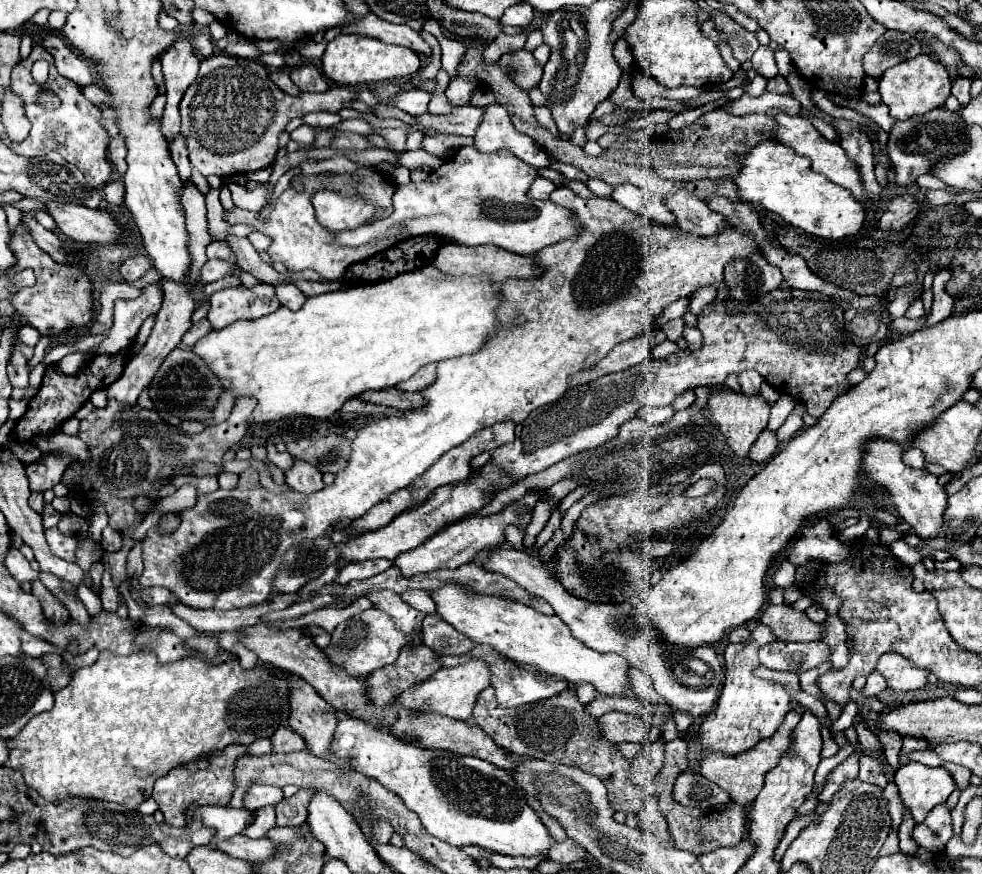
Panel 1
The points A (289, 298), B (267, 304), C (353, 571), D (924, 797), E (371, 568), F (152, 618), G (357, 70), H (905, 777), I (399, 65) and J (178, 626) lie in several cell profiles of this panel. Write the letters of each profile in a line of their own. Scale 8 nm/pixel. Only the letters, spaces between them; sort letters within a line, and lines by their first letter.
A
B
C E
D H
F J
G I

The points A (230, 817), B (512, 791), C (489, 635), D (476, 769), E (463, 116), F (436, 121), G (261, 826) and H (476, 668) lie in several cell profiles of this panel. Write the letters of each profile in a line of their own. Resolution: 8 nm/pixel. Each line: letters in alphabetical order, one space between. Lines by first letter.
A
B D
C
E F
G
H

